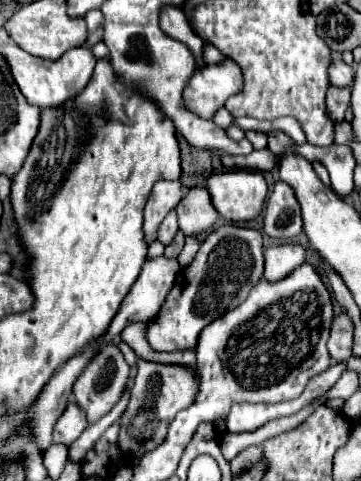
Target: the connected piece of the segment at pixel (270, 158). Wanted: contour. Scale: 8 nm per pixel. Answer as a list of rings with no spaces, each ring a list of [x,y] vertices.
[[[269,148],[263,150],[255,150],[249,156],[223,156],[221,154],[221,162],[227,168],[257,168],[257,170],[273,170],[279,164],[279,156],[275,156]]]

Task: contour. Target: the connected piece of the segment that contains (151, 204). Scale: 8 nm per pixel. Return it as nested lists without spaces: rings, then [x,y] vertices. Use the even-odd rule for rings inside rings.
[[[159,180],[159,184],[155,184],[149,196],[149,202],[145,206],[143,230],[145,230],[147,242],[153,242],[157,238],[157,226],[167,216],[167,212],[177,206],[181,196],[183,196],[183,186],[179,180]]]

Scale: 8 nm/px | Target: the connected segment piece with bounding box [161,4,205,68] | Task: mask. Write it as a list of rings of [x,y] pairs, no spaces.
[[[163,6],[161,8],[161,30],[173,38],[173,40],[179,40],[179,42],[185,42],[187,48],[191,48],[191,52],[195,54],[196,66],[205,66],[205,62],[202,59],[201,48],[203,48],[203,42],[193,34],[189,22],[187,22],[187,16],[183,12],[183,8],[175,8],[175,6]]]

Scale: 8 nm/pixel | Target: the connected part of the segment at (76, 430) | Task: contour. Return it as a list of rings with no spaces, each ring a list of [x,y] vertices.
[[[69,402],[53,428],[53,442],[61,442],[69,446],[75,438],[79,438],[85,426],[87,426],[87,418],[83,416],[83,410],[75,402]]]

